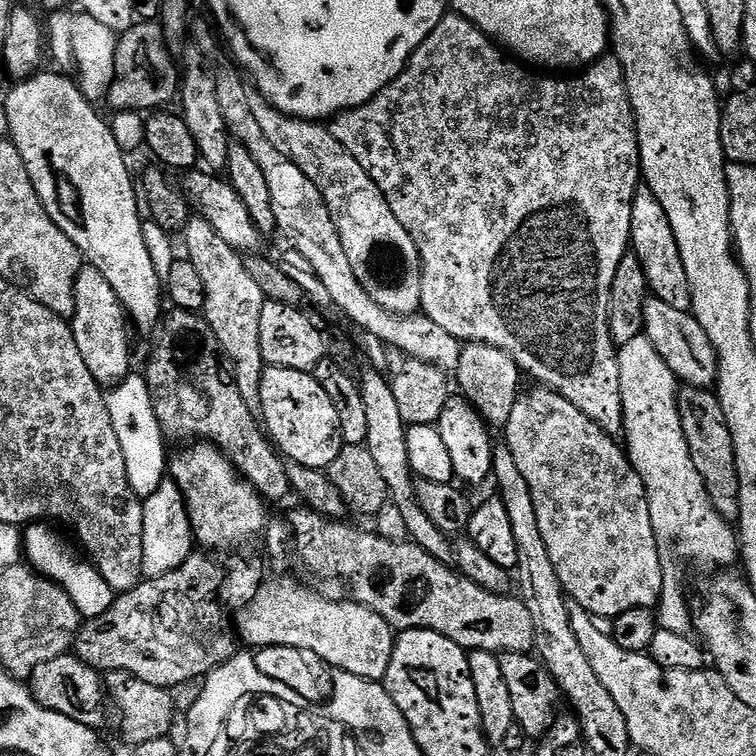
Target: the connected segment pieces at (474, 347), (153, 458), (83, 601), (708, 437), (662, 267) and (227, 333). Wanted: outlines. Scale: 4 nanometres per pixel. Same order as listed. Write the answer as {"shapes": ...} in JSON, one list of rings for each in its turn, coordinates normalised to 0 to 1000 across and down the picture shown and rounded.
{"shapes":[[[[615,454],[608,462],[608,478],[601,488],[601,503],[608,507],[607,517],[635,546],[642,562],[665,569],[675,558],[675,546],[680,544],[680,532],[690,517],[688,509],[690,493],[675,468],[647,455]]],[[[171,495],[142,520],[140,528],[151,574],[156,574],[161,601],[167,601],[169,640],[181,656],[197,656],[218,635],[225,614],[224,599],[217,599],[220,581],[212,567],[213,552],[208,546],[198,509],[189,496]]],[[[44,690],[30,700],[29,730],[36,745],[54,762],[79,772],[82,780],[93,786],[98,802],[111,820],[123,820],[130,817],[130,812],[140,812],[151,792],[151,784],[140,765],[135,765],[135,759],[120,741],[107,734],[99,718],[89,720],[69,698],[73,697],[63,690]]],[[[903,512],[896,520],[898,532],[898,556],[902,558],[902,574],[907,574],[907,590],[913,590],[913,606],[918,611],[918,622],[929,627],[929,638],[934,643],[934,653],[950,675],[950,680],[964,690],[979,685],[979,644],[976,643],[976,622],[971,606],[971,585],[966,579],[966,563],[960,563],[960,550],[955,544],[954,532],[940,515]]],[[[856,246],[841,250],[833,283],[833,304],[836,306],[833,328],[844,341],[844,347],[849,347],[857,386],[866,396],[881,399],[881,405],[892,405],[892,410],[914,413],[913,373],[907,373],[907,352],[902,352],[902,336],[897,336],[897,320],[892,315],[892,304],[886,304],[886,288],[881,288],[876,267],[865,262],[865,257]]],[[[269,288],[250,290],[242,304],[243,328],[247,343],[254,345],[257,357],[267,368],[267,378],[272,378],[272,399],[270,401],[270,425],[283,437],[283,447],[288,447],[291,464],[299,472],[315,519],[325,530],[325,537],[336,546],[344,544],[344,507],[351,489],[347,474],[347,456],[341,448],[341,429],[347,421],[349,390],[347,378],[336,373],[323,351],[323,339],[294,316],[288,304],[278,299]]]]}

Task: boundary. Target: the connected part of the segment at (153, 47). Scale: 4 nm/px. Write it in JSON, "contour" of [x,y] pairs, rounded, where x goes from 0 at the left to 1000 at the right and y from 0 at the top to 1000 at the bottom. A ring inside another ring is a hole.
{"contour":[[[180,29],[168,42],[155,52],[155,71],[151,77],[151,108],[146,114],[140,128],[142,136],[148,136],[159,148],[190,148],[212,146],[226,132],[231,134],[238,124],[241,95],[235,89],[235,79],[228,75],[225,56],[217,48],[217,38],[206,29]]]}

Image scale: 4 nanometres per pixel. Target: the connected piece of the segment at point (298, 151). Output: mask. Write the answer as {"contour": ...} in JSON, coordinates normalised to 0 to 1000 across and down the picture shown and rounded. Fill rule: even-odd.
{"contour":[[[353,135],[335,136],[333,144],[352,184],[421,246],[447,304],[447,315],[452,315],[452,331],[458,331],[458,341],[463,341],[463,357],[468,357],[479,384],[520,418],[554,414],[558,357],[553,325],[548,325],[548,315],[542,315],[537,299],[521,288],[516,267],[511,267],[489,230],[484,230],[458,193],[442,183],[438,168],[415,159],[388,159]]]}

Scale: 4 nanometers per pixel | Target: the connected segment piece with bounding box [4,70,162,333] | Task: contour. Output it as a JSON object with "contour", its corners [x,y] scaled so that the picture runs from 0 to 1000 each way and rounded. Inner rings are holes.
{"contour":[[[49,94],[12,119],[5,148],[16,173],[13,184],[24,204],[29,204],[29,214],[34,214],[40,241],[45,241],[45,251],[61,283],[66,283],[77,304],[103,325],[107,340],[130,356],[140,373],[146,373],[151,389],[164,405],[168,422],[188,438],[200,440],[214,422],[214,368],[204,357],[204,347],[198,347],[198,331],[193,331],[188,270],[180,266],[180,249],[164,213],[164,201],[152,177],[143,171],[142,161],[127,149],[128,139],[106,123],[104,110],[78,94],[58,94]]]}

